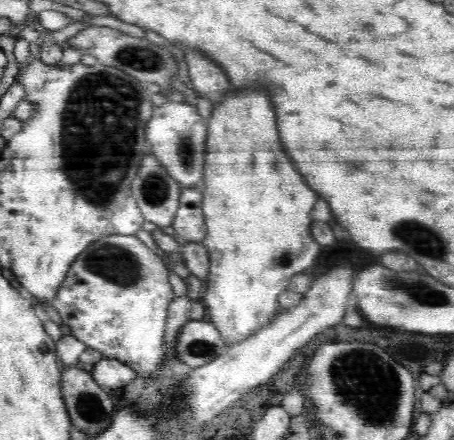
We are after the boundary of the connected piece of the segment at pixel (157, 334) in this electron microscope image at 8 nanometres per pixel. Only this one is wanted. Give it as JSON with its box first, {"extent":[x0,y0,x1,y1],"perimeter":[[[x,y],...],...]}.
{"extent":[51,234,175,375],"perimeter":[[[111,234],[100,237],[94,242],[88,243],[84,250],[74,258],[74,262],[65,270],[64,278],[61,278],[60,284],[56,287],[53,297],[51,298],[52,306],[58,311],[62,318],[62,322],[71,328],[71,333],[76,335],[88,348],[101,352],[106,358],[115,358],[130,365],[137,375],[143,375],[157,367],[159,356],[161,355],[161,338],[164,336],[164,327],[167,319],[167,310],[171,302],[175,299],[170,283],[168,283],[170,269],[166,262],[154,252],[140,239],[132,235]]]}

